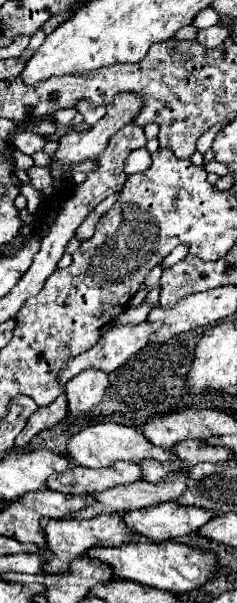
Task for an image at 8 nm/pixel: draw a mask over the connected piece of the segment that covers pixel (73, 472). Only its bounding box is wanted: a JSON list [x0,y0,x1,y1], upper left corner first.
[48,462,142,494]

